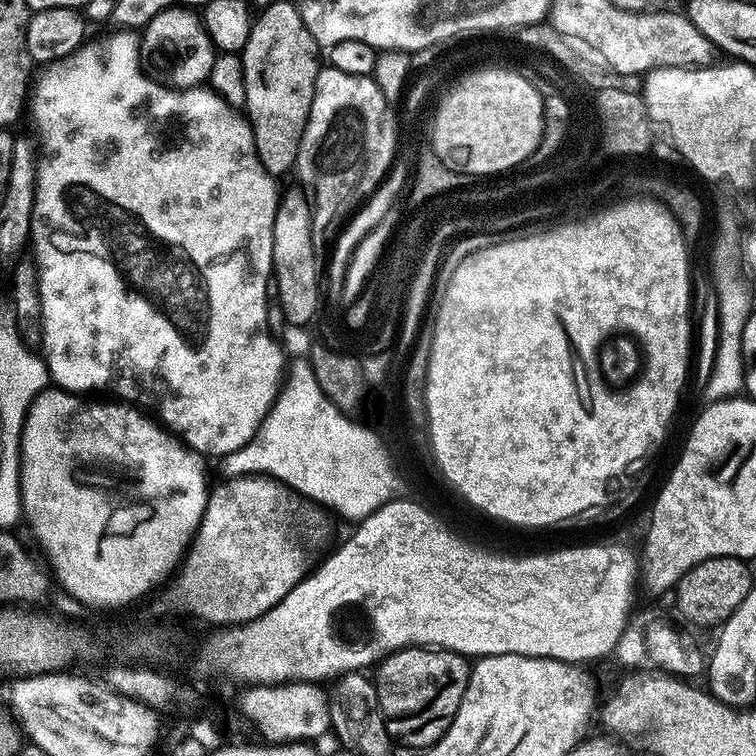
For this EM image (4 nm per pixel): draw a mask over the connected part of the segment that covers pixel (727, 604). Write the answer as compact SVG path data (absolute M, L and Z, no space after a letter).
M719 556L706 562L698 562L698 566L688 571L674 589L674 597L676 596L681 614L700 628L715 629L722 625L738 610L739 604L754 585L752 572L744 564L747 563L739 556Z

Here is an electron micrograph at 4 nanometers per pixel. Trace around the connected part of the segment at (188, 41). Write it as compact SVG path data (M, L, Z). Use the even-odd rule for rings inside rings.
M173 6L162 10L158 14L154 14L154 18L150 18L150 22L144 25L142 29L142 56L146 61L147 67L151 69L165 85L174 88L195 88L203 85L205 81L209 79L211 67L214 66L217 53L218 49L210 38L201 13L190 8Z

